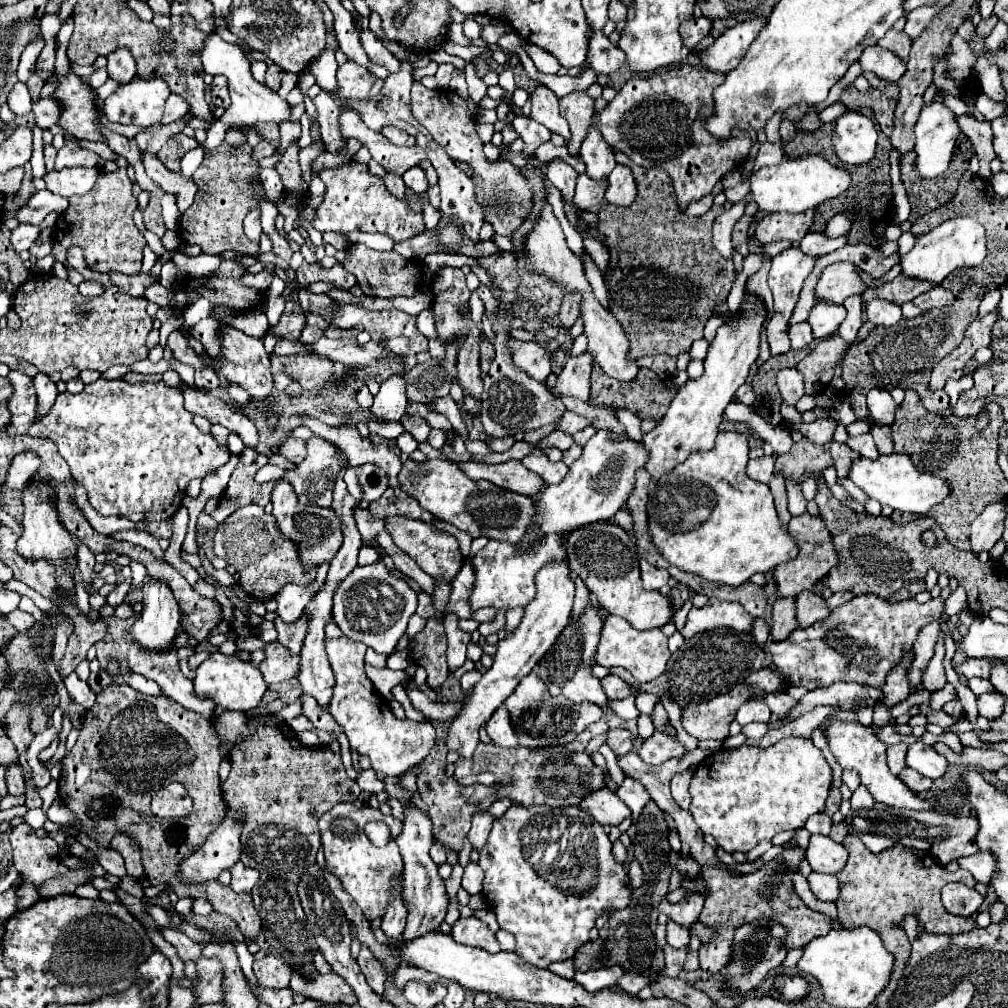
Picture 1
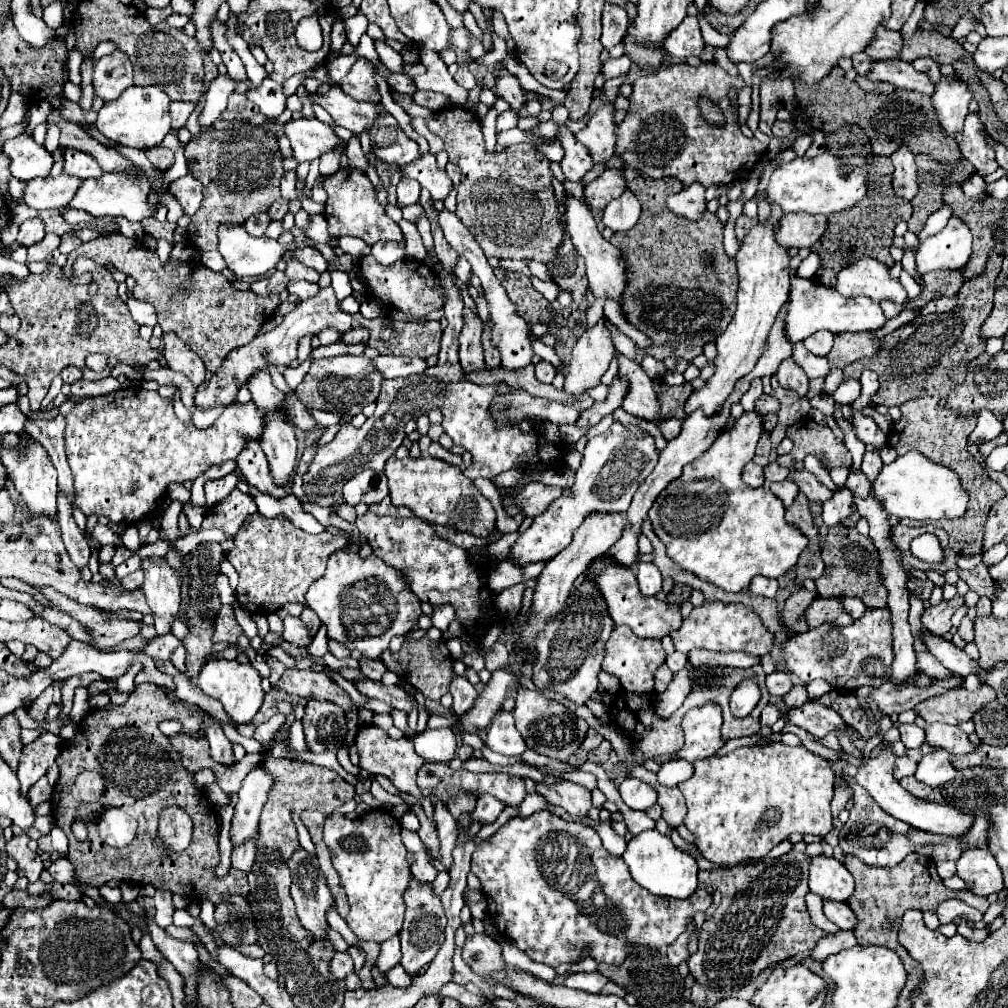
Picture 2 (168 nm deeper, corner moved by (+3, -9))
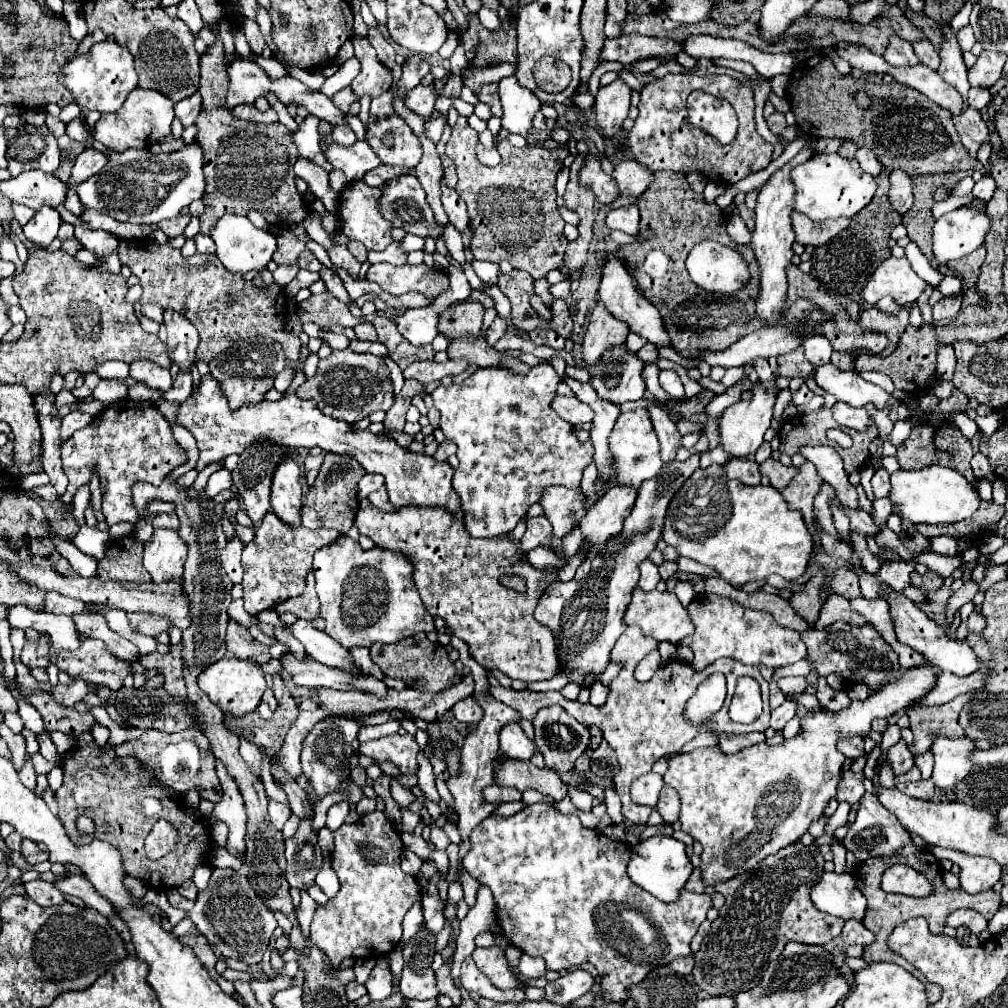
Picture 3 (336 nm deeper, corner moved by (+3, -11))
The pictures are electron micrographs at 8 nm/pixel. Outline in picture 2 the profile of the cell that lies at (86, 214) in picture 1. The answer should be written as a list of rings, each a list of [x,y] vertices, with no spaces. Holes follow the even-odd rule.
[[[111,235],[81,243],[73,253],[67,255],[67,263],[63,267],[65,277],[71,277],[71,263],[79,255],[93,259],[101,267],[111,265],[117,271],[135,277],[133,297],[151,303],[155,307],[163,333],[175,333],[181,341],[185,341],[191,351],[201,357],[207,371],[211,373],[221,367],[231,349],[249,343],[257,335],[259,325],[271,319],[279,305],[277,295],[259,297],[251,291],[237,291],[221,273],[215,273],[205,265],[191,261],[167,261],[165,265],[161,265],[159,257],[155,253],[149,253],[141,245],[141,241],[127,239],[123,235]]]

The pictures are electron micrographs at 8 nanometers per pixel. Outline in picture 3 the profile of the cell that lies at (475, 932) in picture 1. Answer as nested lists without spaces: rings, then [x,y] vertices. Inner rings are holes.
[[[477,947],[473,951],[473,961],[477,963],[477,969],[481,969],[481,973],[485,973],[497,989],[509,991],[519,987],[519,983],[507,967],[507,959],[501,947]]]

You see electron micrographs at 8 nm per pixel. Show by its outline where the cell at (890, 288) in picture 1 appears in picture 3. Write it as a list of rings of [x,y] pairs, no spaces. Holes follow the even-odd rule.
[[[981,245],[981,247],[979,247],[977,251],[973,251],[971,255],[965,255],[965,257],[961,257],[961,259],[957,259],[957,261],[949,261],[947,265],[949,265],[951,269],[959,271],[959,273],[965,277],[965,281],[971,281],[971,287],[973,287],[973,285],[977,283],[979,269],[981,269],[983,261],[985,261],[985,245]]]

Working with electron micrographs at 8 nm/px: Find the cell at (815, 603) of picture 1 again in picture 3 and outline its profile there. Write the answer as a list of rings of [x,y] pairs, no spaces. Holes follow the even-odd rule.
[[[831,593],[829,599],[825,601],[823,609],[821,609],[821,615],[819,615],[819,621],[815,623],[815,627],[817,629],[825,629],[827,625],[831,625],[835,621],[845,621],[845,623],[855,625],[855,627],[867,625],[865,617],[861,617],[857,611],[853,611],[851,605],[849,605],[849,601],[845,597]]]

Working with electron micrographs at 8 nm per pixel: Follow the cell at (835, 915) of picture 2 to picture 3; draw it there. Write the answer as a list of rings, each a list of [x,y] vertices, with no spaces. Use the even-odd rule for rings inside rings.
[[[845,921],[845,927],[843,927],[843,933],[841,933],[841,939],[845,945],[869,945],[875,941],[873,933],[869,929],[865,929],[863,923],[859,921]]]

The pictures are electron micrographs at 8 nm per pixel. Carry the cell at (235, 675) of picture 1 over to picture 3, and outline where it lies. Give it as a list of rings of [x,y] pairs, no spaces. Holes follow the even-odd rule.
[[[223,657],[221,661],[209,665],[209,669],[205,669],[199,675],[199,687],[201,687],[203,693],[207,693],[207,697],[223,713],[231,713],[235,717],[243,717],[243,715],[255,711],[257,705],[261,703],[261,695],[267,689],[267,685],[265,685],[265,673],[261,671],[261,667],[253,665],[249,661],[235,659],[235,657]]]

